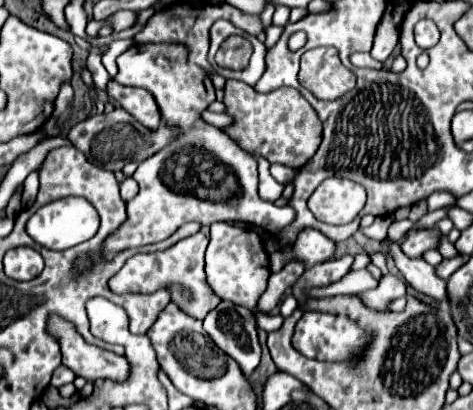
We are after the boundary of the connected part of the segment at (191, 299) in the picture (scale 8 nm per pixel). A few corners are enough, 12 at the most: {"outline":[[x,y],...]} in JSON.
{"outline":[[208,238],[136,254],[108,282],[116,294],[160,288],[202,320],[222,300],[204,274]]}

